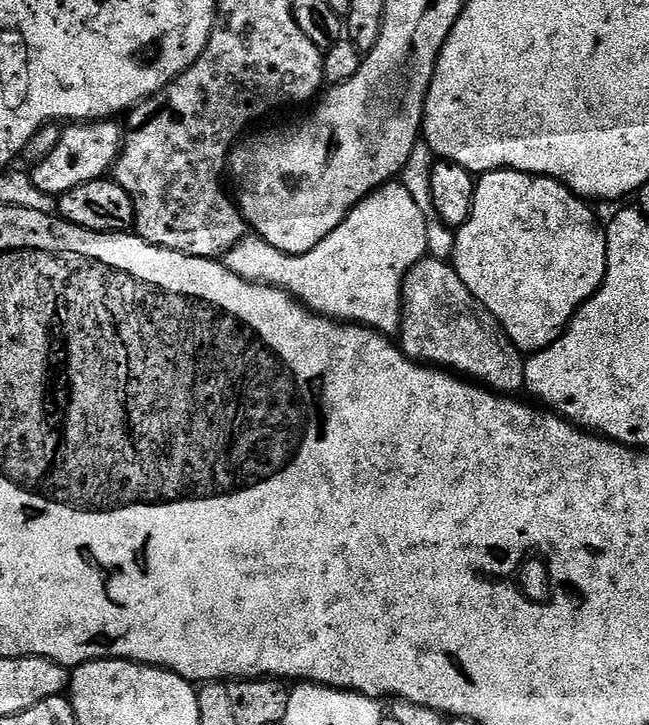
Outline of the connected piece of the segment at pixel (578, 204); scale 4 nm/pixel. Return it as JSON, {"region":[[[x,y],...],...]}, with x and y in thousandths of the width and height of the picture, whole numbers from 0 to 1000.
{"region":[[[787,234],[749,237],[733,248],[724,301],[712,313],[701,316],[703,338],[693,359],[706,383],[712,383],[718,400],[724,400],[733,415],[767,443],[777,459],[786,466],[786,472],[792,472],[792,477],[809,488],[834,486],[838,480],[846,480],[869,459],[888,429],[931,393],[937,371],[937,328],[928,309],[918,305],[917,295],[904,286],[911,287],[895,272],[884,269],[871,254],[861,254],[858,248],[851,248],[844,243],[820,243],[814,237]]]}

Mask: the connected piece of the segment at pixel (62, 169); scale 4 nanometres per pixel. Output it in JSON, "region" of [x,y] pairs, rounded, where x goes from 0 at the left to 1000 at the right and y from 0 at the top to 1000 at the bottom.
{"region":[[[169,163],[106,170],[99,177],[96,190],[89,190],[89,201],[83,201],[83,207],[71,218],[65,218],[65,223],[48,228],[46,241],[52,257],[59,257],[65,268],[89,273],[114,262],[114,257],[162,247],[177,233],[179,219],[191,203],[193,186],[193,178],[185,178]]]}

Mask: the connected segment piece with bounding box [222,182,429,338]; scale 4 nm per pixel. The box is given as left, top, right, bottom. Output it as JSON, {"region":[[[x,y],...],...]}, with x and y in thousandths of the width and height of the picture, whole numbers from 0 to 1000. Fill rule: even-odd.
{"region":[[[599,251],[570,266],[556,281],[549,281],[539,290],[539,295],[521,310],[501,331],[490,334],[490,339],[484,339],[484,345],[478,345],[464,353],[442,353],[435,345],[428,345],[422,339],[416,339],[408,331],[401,330],[393,323],[384,323],[376,327],[373,334],[367,334],[344,354],[344,364],[353,370],[361,378],[367,378],[374,386],[384,386],[388,392],[414,392],[419,397],[433,397],[438,403],[445,403],[448,408],[456,410],[470,425],[485,430],[488,436],[504,436],[505,440],[519,444],[535,444],[538,447],[559,447],[562,452],[578,452],[581,458],[592,459],[593,463],[604,466],[615,459],[616,455],[616,407],[619,406],[619,394],[626,378],[633,372],[646,359],[655,357],[661,352],[658,342],[658,303],[652,298],[650,290],[644,287],[638,279],[636,269],[626,262],[626,257],[616,251]]]}

